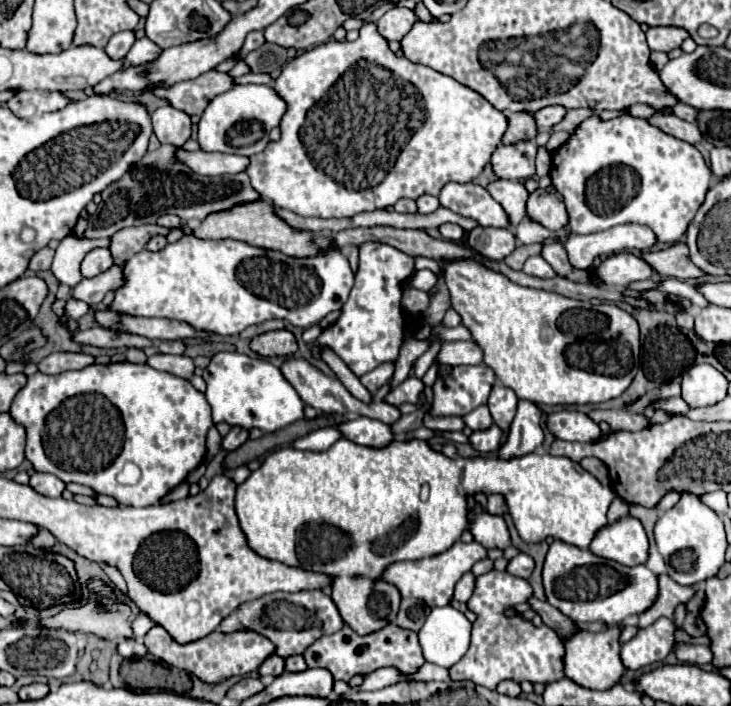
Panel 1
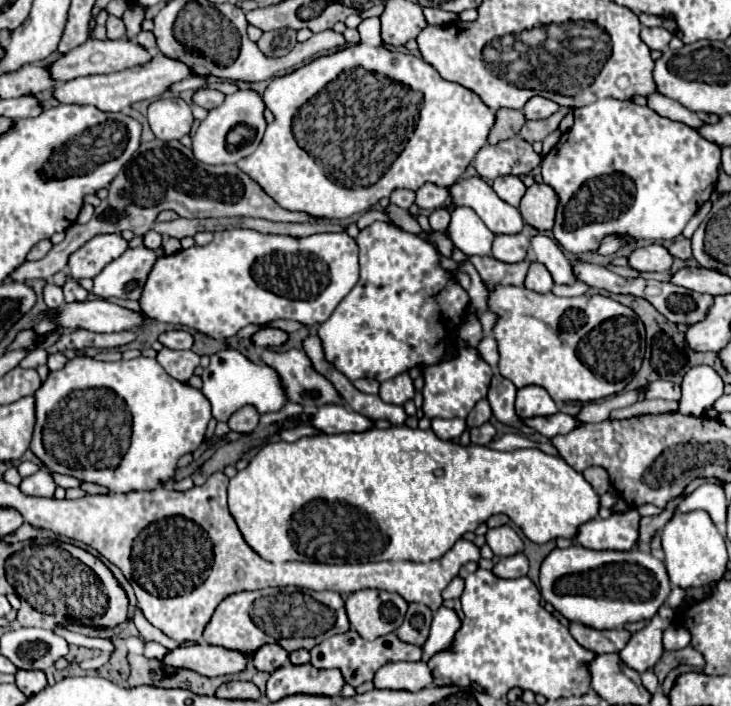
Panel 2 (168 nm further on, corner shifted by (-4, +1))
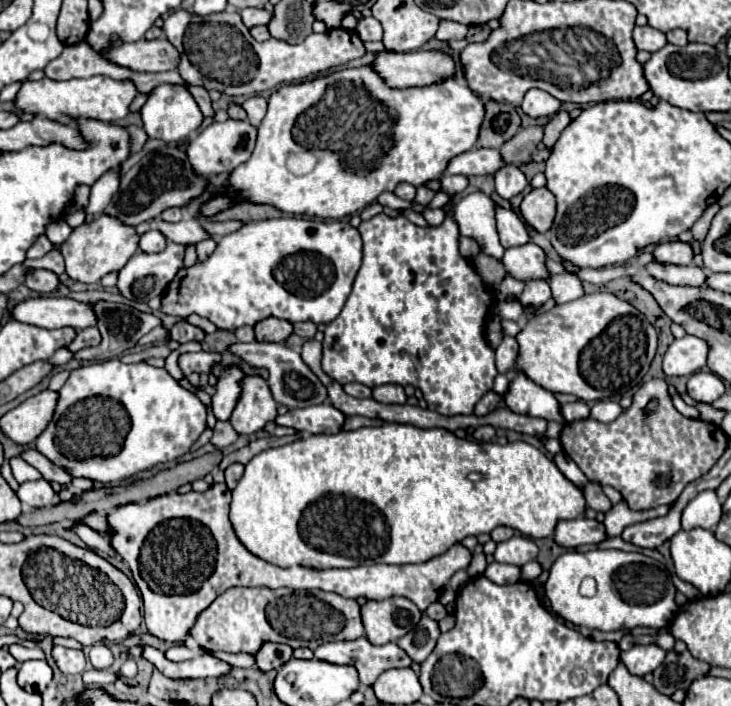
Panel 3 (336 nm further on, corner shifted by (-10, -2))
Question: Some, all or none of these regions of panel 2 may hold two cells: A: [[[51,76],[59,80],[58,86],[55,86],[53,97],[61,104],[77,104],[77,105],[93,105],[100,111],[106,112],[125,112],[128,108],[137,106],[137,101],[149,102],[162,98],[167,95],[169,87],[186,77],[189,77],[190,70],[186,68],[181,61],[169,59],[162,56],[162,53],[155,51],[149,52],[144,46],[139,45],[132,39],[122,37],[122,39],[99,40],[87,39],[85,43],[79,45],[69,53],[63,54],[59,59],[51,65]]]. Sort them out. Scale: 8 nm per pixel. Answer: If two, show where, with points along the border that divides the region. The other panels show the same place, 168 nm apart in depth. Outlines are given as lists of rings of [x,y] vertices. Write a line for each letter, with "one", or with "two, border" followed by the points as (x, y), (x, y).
A: two, border (153, 53), (149, 62), (145, 64), (115, 72), (76, 76), (59, 82)

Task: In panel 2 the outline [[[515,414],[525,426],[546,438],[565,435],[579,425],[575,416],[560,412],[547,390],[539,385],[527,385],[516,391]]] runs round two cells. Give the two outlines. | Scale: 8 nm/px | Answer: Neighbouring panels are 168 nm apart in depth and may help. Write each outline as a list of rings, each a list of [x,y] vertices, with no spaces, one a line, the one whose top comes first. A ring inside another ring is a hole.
[[[527,385],[516,391],[515,414],[520,419],[555,415],[560,412],[559,403],[553,401],[547,390],[539,385]]]
[[[558,412],[555,415],[537,416],[530,419],[520,419],[525,426],[530,427],[537,433],[544,435],[546,438],[556,437],[556,435],[565,435],[579,425],[580,420],[575,416]]]

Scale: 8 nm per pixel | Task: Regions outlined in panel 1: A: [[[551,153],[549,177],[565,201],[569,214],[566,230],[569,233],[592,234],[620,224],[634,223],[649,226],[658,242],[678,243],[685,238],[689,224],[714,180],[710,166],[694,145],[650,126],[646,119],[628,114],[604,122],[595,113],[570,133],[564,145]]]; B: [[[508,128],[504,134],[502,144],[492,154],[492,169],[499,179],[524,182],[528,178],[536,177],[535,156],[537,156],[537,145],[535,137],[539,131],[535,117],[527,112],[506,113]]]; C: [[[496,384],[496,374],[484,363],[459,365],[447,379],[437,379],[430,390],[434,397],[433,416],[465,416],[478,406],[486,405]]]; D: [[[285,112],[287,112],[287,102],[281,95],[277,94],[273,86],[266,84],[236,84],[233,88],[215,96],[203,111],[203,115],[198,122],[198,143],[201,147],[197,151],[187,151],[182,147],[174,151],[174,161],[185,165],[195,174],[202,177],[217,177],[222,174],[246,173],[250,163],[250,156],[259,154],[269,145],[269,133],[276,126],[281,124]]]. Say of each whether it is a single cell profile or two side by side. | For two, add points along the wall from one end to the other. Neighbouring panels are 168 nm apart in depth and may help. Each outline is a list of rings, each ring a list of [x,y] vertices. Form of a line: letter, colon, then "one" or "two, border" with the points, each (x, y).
A: one
B: two, border (534, 141), (517, 141), (512, 144), (502, 143)
C: one
D: two, border (200, 149), (204, 151), (237, 153), (249, 157)

